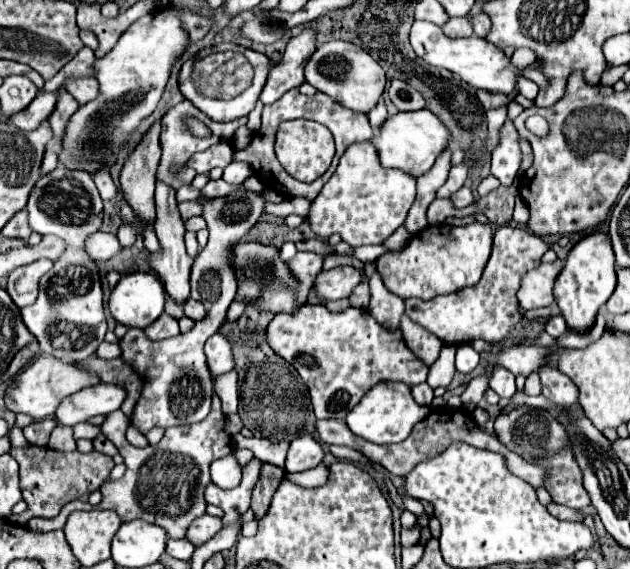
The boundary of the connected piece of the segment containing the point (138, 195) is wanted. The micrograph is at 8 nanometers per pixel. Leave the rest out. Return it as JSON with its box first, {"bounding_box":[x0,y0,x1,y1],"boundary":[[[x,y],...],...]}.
{"bounding_box":[120,122,160,224],"boundary":[[[156,122],[140,146],[126,160],[120,184],[128,206],[134,214],[152,224],[154,222],[154,184],[156,184],[156,166],[160,164],[160,122]]]}

